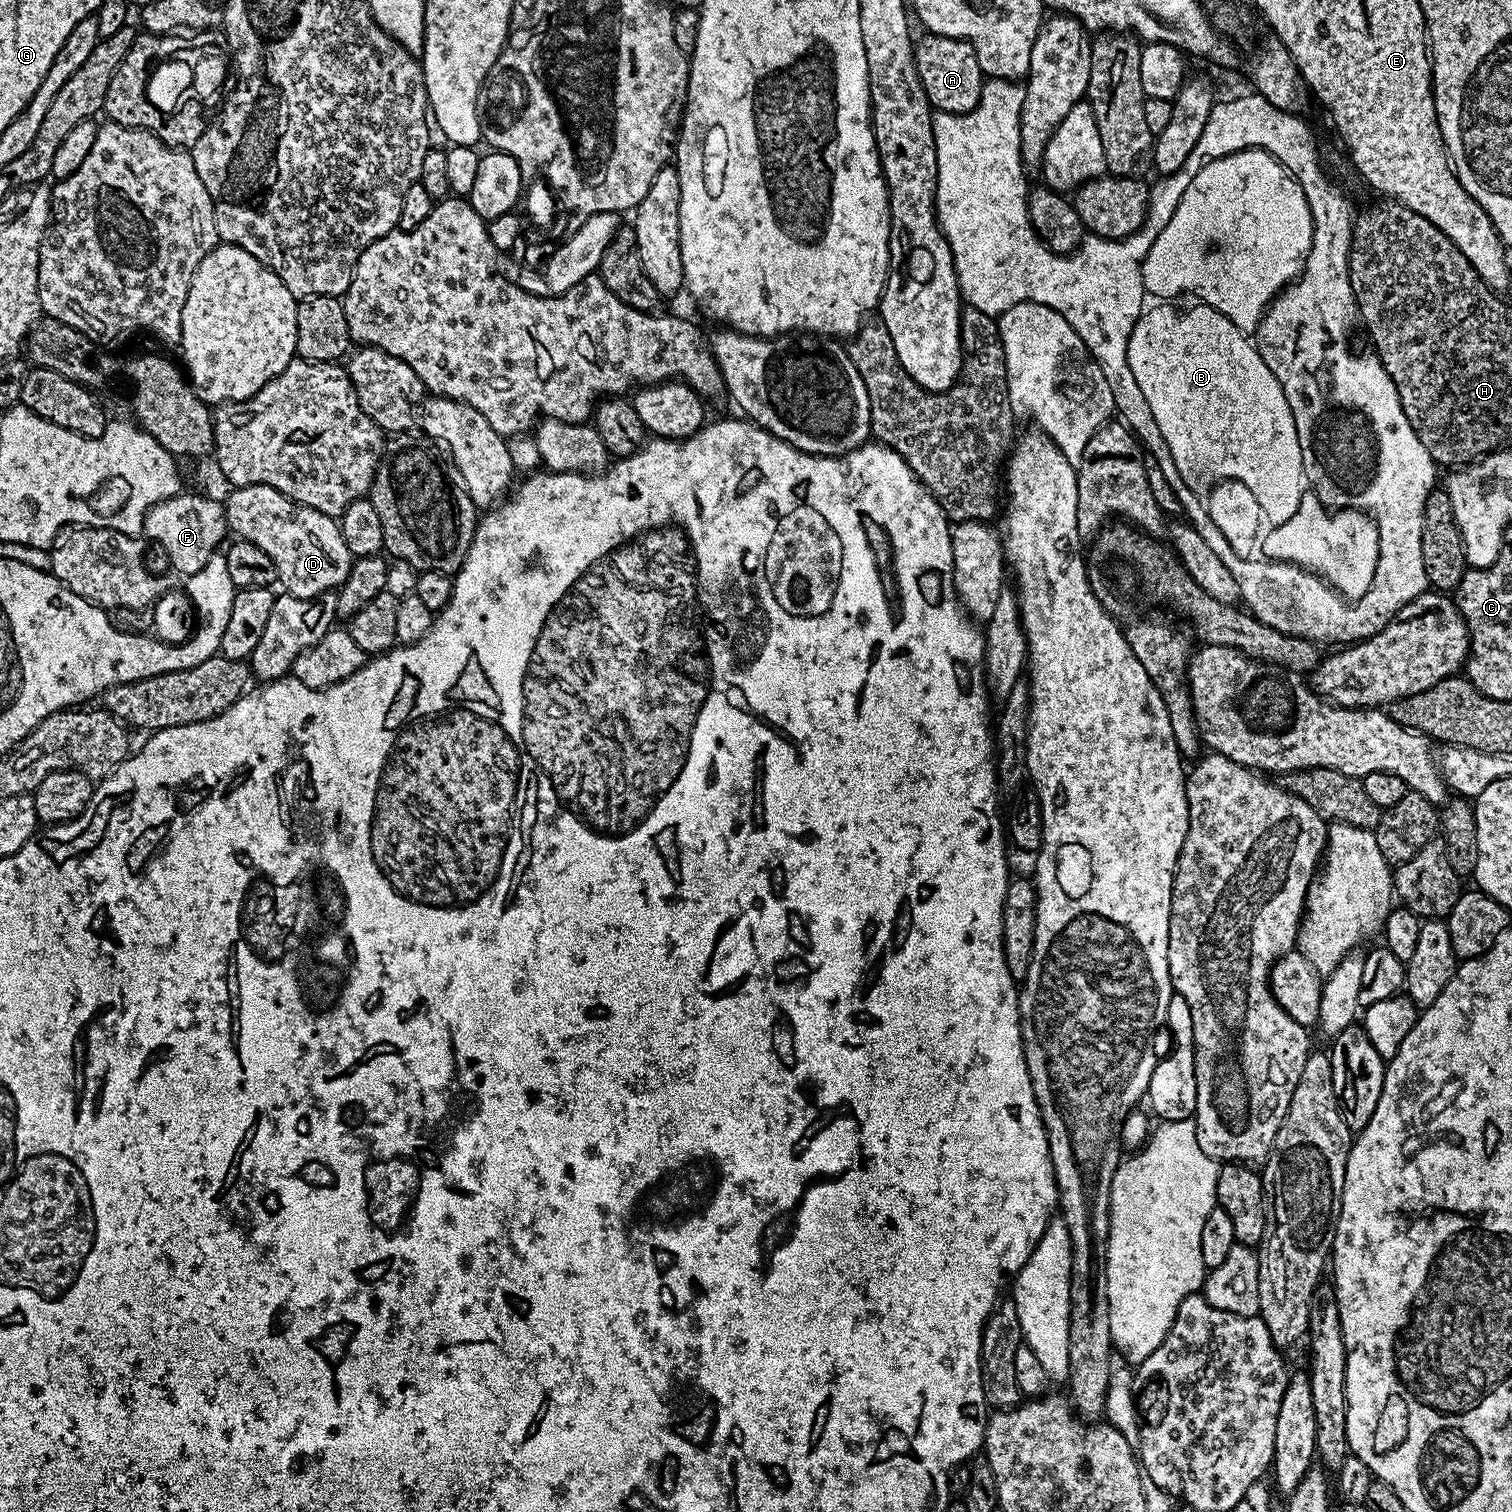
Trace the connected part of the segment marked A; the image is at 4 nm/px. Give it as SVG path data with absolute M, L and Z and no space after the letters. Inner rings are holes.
M925 35L925 40L915 45L918 78L928 95L928 103L942 112L973 112L980 102L986 83L984 71L972 44L949 36Z

